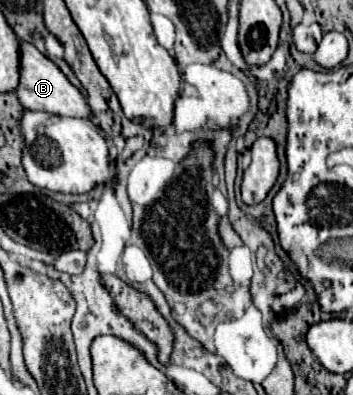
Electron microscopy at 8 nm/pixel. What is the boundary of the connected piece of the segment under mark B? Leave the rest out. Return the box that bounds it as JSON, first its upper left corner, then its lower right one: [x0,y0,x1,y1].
[16,42,92,118]

